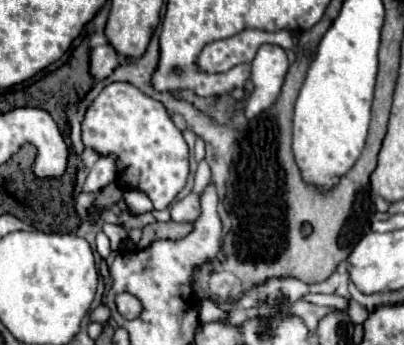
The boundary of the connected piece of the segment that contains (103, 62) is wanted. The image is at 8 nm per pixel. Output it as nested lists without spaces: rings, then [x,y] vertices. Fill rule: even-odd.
[[[110,43],[98,45],[92,49],[92,57],[90,57],[90,73],[94,79],[106,79],[116,67],[118,67],[120,59],[116,49]]]

